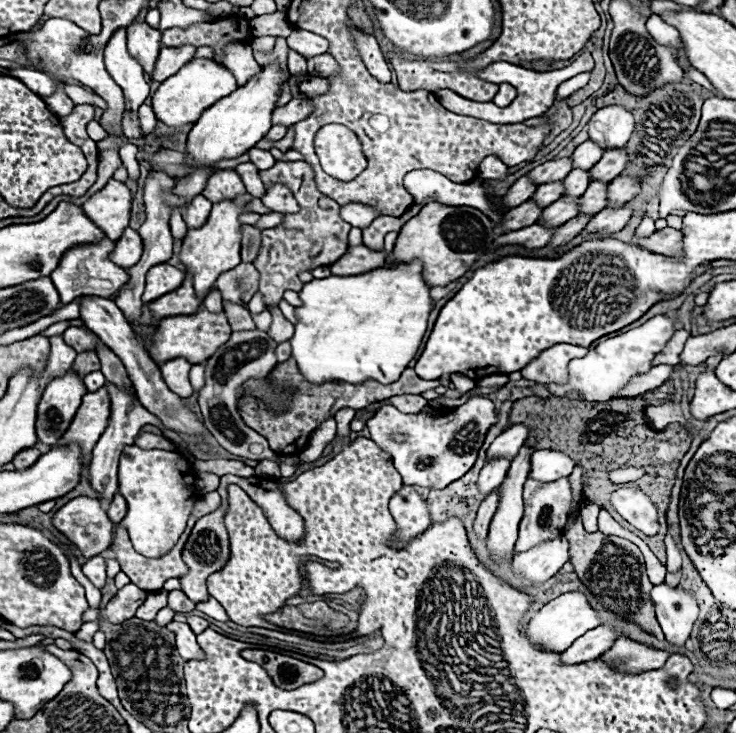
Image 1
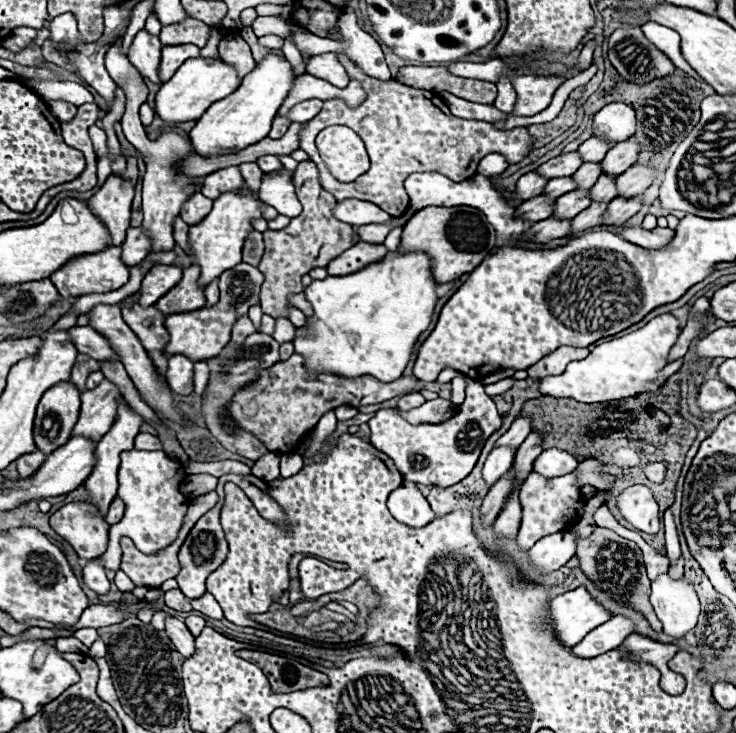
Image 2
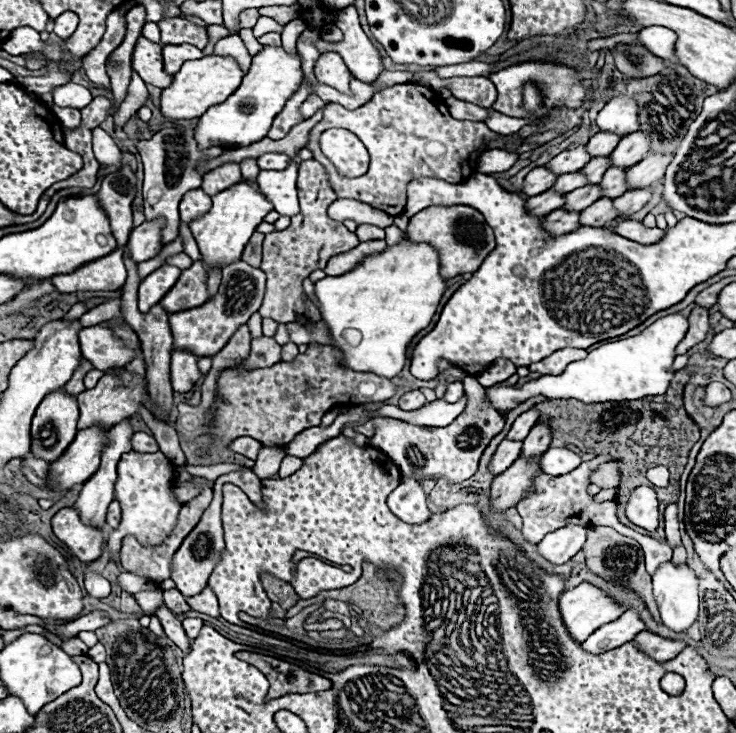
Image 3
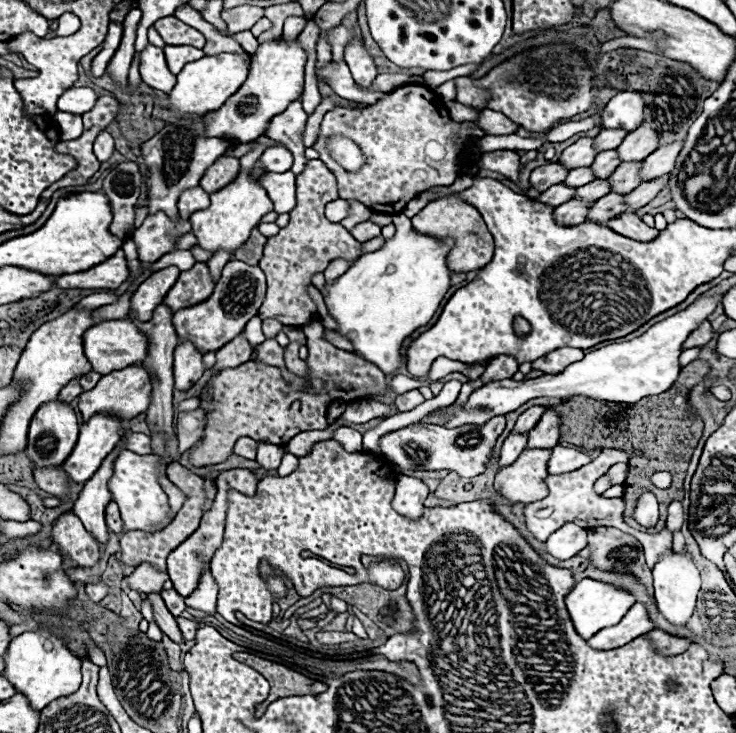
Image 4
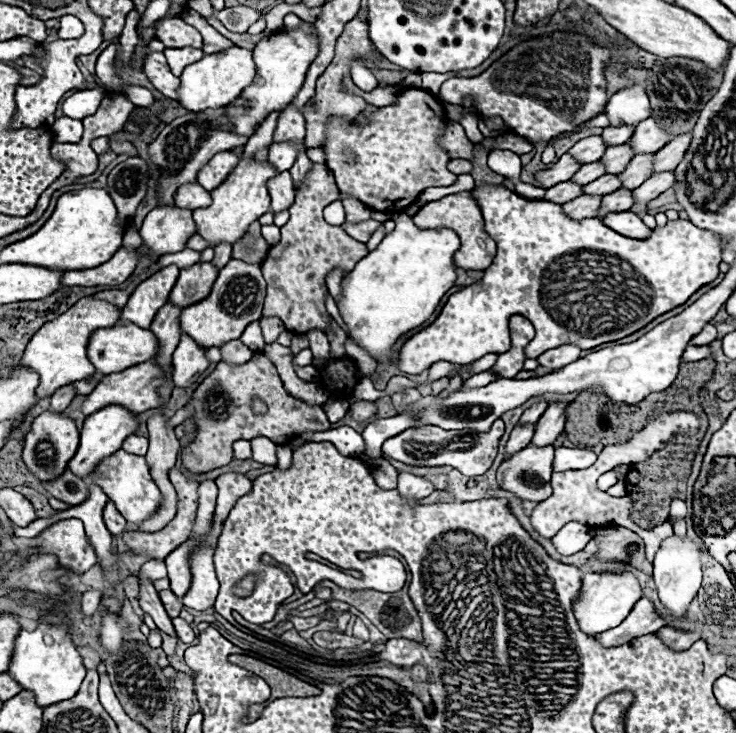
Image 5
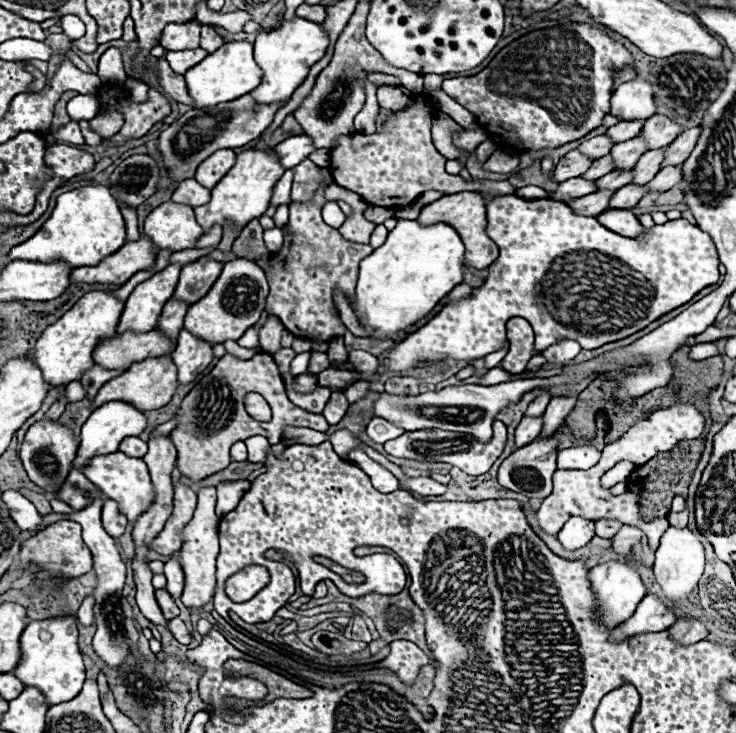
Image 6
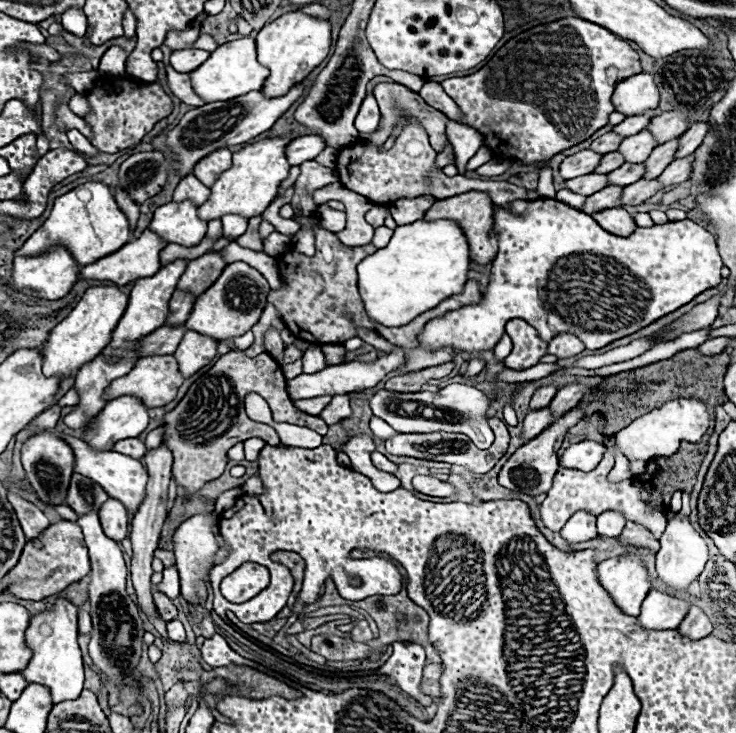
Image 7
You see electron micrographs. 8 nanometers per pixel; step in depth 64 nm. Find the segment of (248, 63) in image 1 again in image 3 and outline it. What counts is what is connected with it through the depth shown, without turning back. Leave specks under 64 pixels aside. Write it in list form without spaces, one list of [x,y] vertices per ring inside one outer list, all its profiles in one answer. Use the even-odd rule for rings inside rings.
[[[230,34],[222,40],[218,40],[218,44],[214,46],[214,54],[218,56],[230,56],[234,58],[240,66],[242,66],[242,72],[248,72],[250,70],[250,64],[252,64],[252,56],[248,54],[242,38],[238,34]]]

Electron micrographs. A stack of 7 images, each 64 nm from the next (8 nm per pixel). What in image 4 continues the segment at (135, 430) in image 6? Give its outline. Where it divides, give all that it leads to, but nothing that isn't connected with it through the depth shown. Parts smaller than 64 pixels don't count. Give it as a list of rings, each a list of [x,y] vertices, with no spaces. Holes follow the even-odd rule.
[[[104,414],[90,418],[80,428],[78,442],[70,456],[60,464],[60,470],[64,470],[72,478],[72,482],[90,480],[108,452],[118,444],[120,434],[124,434],[120,422],[122,420]]]

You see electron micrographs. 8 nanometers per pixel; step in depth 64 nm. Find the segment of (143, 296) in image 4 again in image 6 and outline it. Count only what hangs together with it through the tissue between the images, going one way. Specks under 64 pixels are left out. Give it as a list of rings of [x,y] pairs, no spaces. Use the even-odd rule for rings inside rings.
[[[170,264],[162,272],[156,272],[152,278],[144,280],[134,288],[130,298],[124,304],[116,332],[150,332],[156,328],[158,316],[162,314],[164,304],[172,298],[182,266]]]

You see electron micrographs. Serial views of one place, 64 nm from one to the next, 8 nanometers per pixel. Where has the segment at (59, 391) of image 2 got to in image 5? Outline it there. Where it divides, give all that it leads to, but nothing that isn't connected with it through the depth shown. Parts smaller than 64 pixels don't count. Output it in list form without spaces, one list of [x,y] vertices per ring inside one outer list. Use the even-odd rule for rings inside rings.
[[[44,410],[40,416],[34,418],[34,422],[26,434],[24,452],[22,452],[24,462],[36,478],[52,480],[66,470],[70,458],[74,456],[74,450],[78,448],[78,438],[80,438],[78,428],[70,416],[66,416],[64,412],[54,414],[52,410]]]

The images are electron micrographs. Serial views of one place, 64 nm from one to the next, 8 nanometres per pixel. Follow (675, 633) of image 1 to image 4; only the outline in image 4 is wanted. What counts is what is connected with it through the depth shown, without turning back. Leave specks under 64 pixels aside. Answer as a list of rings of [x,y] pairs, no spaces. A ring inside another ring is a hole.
[[[668,554],[652,570],[654,574],[654,598],[660,614],[674,626],[686,626],[696,608],[696,596],[700,590],[700,572],[694,566],[690,554]]]

